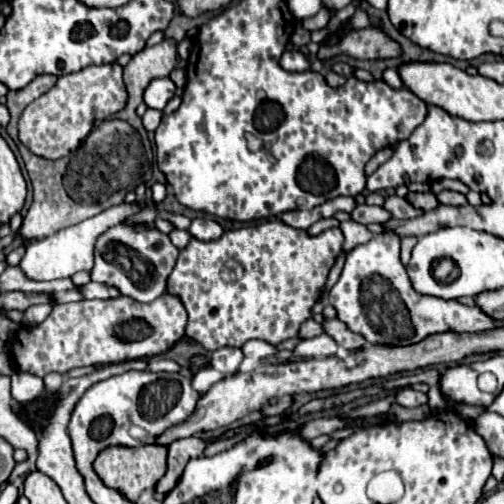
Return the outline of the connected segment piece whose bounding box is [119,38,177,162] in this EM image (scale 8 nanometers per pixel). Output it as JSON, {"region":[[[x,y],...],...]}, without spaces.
{"region":[[[165,38],[159,44],[155,44],[153,48],[143,48],[141,52],[137,52],[131,58],[131,62],[123,68],[123,80],[125,80],[125,86],[129,92],[129,102],[119,114],[121,114],[121,120],[129,122],[141,134],[143,146],[145,146],[151,162],[153,162],[151,142],[149,142],[147,130],[143,128],[141,118],[137,116],[135,110],[143,102],[143,92],[149,86],[149,82],[155,78],[169,76],[169,72],[175,68],[175,62],[177,62],[177,40]]]}

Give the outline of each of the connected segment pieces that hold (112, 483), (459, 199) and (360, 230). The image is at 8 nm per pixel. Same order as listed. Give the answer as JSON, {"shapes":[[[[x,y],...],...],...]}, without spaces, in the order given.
{"shapes":[[[[145,444],[137,448],[111,446],[97,456],[97,460],[93,462],[93,470],[97,472],[97,476],[105,486],[121,492],[127,500],[137,502],[141,492],[147,488],[155,488],[155,484],[167,472],[167,448],[159,444]]],[[[443,190],[437,194],[437,202],[439,204],[447,204],[447,206],[465,206],[467,200],[463,194],[459,192],[451,192],[451,190]]],[[[345,220],[339,224],[343,236],[345,236],[345,242],[343,242],[343,252],[351,252],[355,246],[359,244],[365,244],[371,240],[371,232],[363,226],[363,224],[357,224],[353,220]]]]}

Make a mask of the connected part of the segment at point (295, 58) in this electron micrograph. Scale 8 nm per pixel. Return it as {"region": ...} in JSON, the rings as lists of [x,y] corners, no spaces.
{"region":[[[287,50],[281,56],[281,68],[287,72],[305,72],[305,70],[309,70],[309,60],[299,50]]]}

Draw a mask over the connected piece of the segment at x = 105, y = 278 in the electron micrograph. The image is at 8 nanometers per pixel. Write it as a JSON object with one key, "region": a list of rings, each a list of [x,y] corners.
{"region":[[[117,224],[97,240],[91,280],[115,286],[123,296],[129,296],[137,302],[153,302],[155,298],[165,294],[169,270],[173,270],[177,256],[179,250],[173,246],[169,236],[159,232],[157,228],[145,230],[145,226]]]}

